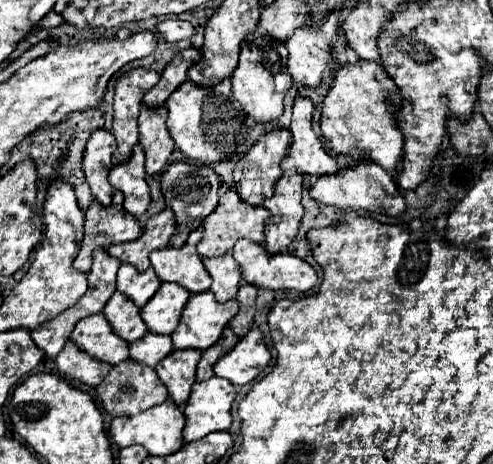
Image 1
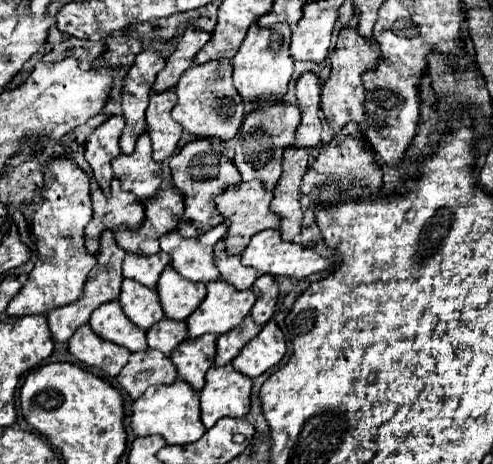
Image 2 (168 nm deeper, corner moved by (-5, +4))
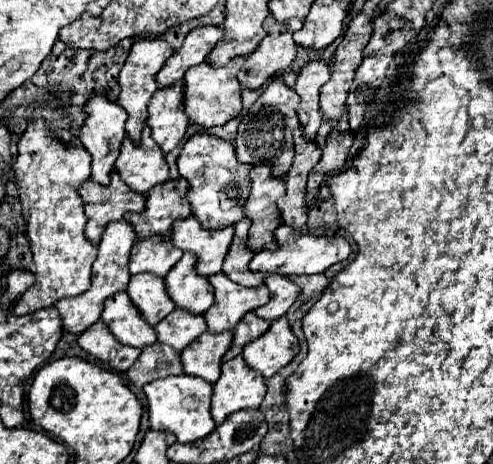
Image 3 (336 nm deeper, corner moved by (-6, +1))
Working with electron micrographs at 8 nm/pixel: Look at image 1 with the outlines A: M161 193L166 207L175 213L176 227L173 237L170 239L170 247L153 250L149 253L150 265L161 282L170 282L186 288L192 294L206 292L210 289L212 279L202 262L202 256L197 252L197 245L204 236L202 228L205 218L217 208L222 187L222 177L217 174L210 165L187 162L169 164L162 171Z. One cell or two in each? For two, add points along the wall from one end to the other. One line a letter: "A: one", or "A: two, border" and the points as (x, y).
A: two, border (201, 226), (199, 225), (195, 228), (186, 237), (182, 245), (170, 247)

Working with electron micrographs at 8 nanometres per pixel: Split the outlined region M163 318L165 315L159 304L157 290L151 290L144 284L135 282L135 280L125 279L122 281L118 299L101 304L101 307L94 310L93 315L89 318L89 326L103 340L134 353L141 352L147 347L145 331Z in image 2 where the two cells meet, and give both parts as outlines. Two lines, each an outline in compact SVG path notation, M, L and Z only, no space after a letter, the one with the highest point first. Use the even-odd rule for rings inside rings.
M135 280L122 281L117 301L128 320L140 330L147 331L165 318L157 290L151 290Z
M117 300L101 304L94 310L89 326L103 340L126 348L130 353L141 352L147 347L145 331L128 320Z

